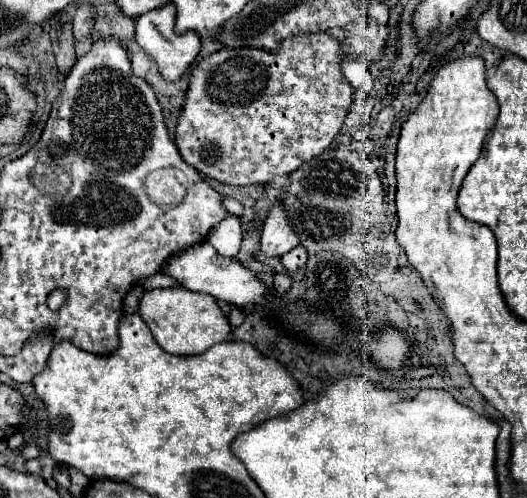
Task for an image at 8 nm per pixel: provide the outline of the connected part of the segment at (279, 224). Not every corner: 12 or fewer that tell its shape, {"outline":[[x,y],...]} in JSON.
{"outline":[[284,208],[270,210],[260,252],[280,258],[298,246]]}

